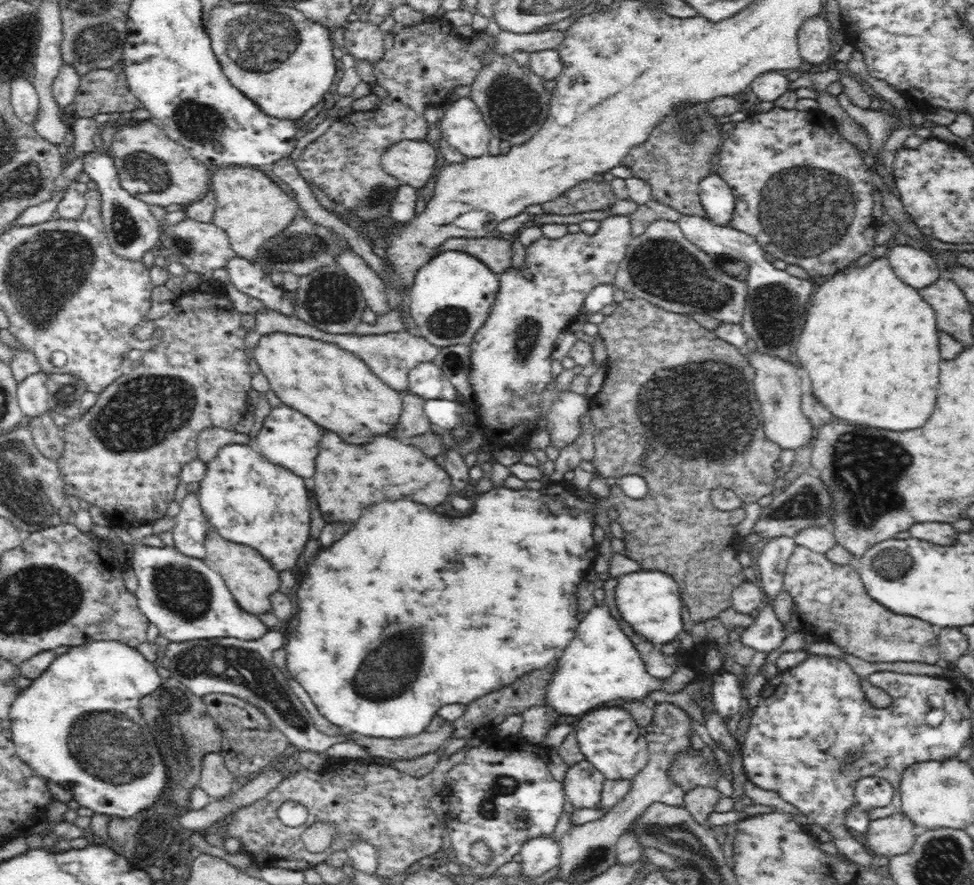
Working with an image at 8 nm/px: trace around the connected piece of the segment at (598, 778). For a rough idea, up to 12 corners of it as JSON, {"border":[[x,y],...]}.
{"border":[[584,760],[567,770],[563,790],[575,808],[596,808],[606,778]]}

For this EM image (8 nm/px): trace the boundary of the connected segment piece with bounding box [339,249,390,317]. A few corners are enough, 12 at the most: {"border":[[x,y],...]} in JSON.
{"border":[[354,249],[339,267],[379,317],[390,309],[382,277]]}

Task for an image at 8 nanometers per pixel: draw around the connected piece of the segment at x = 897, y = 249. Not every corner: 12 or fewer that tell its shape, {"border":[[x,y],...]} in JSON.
{"border":[[908,242],[886,259],[916,289],[943,276],[928,253]]}

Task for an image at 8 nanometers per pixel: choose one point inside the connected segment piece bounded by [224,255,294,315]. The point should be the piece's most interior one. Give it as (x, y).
(246, 276)

